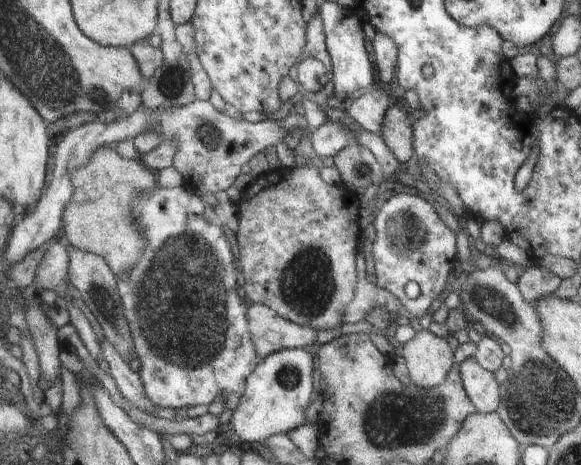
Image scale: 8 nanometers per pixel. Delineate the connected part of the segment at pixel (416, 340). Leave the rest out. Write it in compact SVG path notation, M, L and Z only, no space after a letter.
M417 328L414 337L404 345L398 346L398 351L406 362L411 383L414 386L423 388L439 386L447 381L448 374L453 369L454 359L452 359L450 345L444 341L444 338L434 337L430 331L424 332Z

